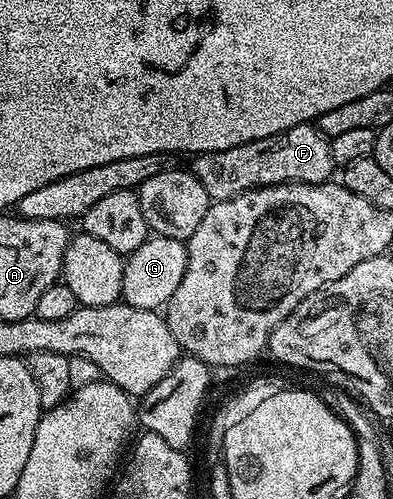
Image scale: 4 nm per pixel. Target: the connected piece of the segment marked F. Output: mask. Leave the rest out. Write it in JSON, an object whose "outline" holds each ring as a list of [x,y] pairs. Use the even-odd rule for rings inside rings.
{"outline":[[[312,123],[300,124],[271,138],[252,140],[243,146],[231,146],[231,150],[194,155],[191,171],[195,178],[199,178],[199,182],[203,182],[203,190],[207,190],[210,201],[213,202],[235,198],[252,188],[270,188],[276,184],[324,184],[332,177],[329,175],[335,172],[329,141],[330,137],[322,134]]]}

